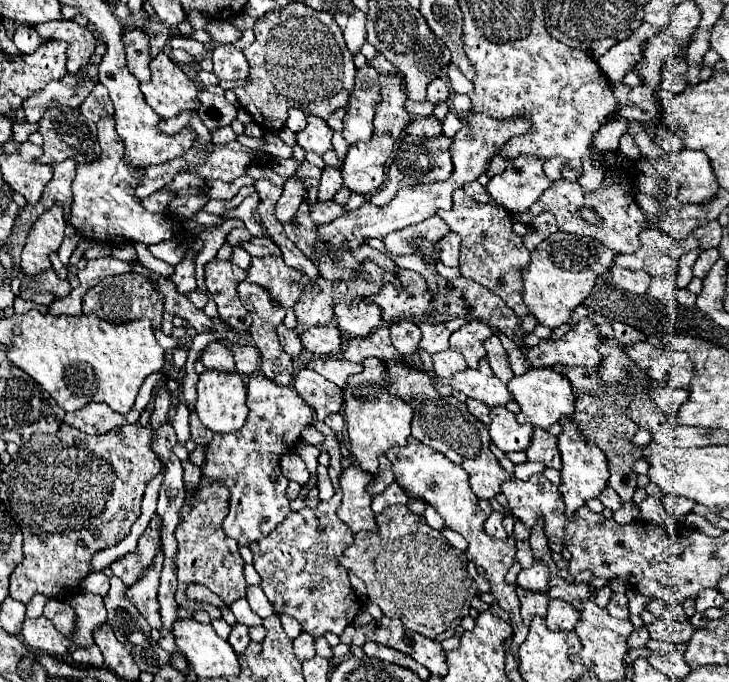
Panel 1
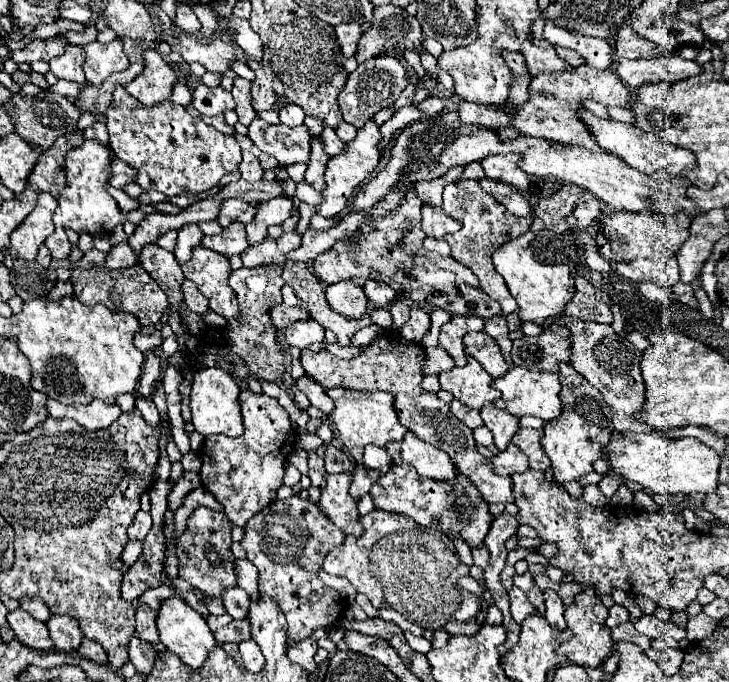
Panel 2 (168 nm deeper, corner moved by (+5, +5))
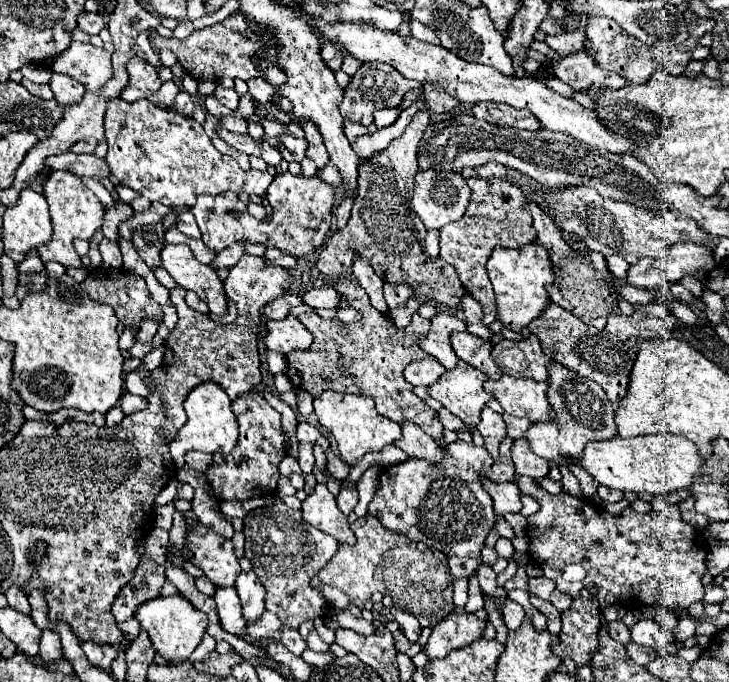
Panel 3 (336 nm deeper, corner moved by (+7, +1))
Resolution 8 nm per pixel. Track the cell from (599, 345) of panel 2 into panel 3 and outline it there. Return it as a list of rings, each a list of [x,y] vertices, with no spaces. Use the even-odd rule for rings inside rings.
[[[548,303],[542,315],[528,325],[528,331],[540,339],[542,351],[548,351],[548,357],[602,385],[610,401],[616,403],[626,395],[636,353],[628,349],[620,339],[612,339],[612,335],[608,335],[606,331],[588,327],[586,323],[582,323],[578,317],[574,317],[570,311],[562,309],[556,303]]]

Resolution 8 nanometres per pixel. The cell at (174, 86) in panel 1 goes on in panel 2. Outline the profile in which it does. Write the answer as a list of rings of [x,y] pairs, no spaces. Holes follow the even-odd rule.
[[[156,49],[144,53],[144,63],[144,71],[126,85],[126,91],[146,107],[154,107],[170,99],[178,77]]]

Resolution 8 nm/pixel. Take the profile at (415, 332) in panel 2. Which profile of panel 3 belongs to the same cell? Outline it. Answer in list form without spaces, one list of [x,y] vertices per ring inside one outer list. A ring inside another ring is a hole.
[[[410,297],[406,303],[402,303],[402,305],[396,307],[396,309],[390,309],[388,313],[392,315],[392,319],[394,319],[394,323],[396,323],[398,327],[406,327],[406,325],[410,323],[412,315],[418,311],[418,307],[420,307],[420,303],[418,303],[414,297]]]

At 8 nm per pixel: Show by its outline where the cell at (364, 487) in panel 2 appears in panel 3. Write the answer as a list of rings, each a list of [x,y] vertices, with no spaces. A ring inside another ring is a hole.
[[[342,489],[336,497],[336,503],[338,503],[338,509],[344,513],[344,515],[350,515],[350,511],[354,509],[354,505],[358,503],[358,491],[352,491],[352,489]]]

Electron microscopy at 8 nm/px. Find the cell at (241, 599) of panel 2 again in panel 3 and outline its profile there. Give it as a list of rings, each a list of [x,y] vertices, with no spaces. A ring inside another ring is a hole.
[[[224,587],[224,589],[216,589],[214,601],[218,605],[218,619],[224,631],[252,643],[252,645],[260,645],[258,639],[252,639],[246,635],[246,619],[242,615],[242,605],[240,605],[240,597],[236,593],[234,587]]]

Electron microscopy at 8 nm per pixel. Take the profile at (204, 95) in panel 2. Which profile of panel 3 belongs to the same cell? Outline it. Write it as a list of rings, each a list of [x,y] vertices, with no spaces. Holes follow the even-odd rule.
[[[216,87],[216,97],[218,97],[218,101],[220,103],[224,103],[228,109],[236,109],[238,107],[238,101],[240,101],[240,97],[238,97],[238,93],[236,93],[236,89],[224,89],[224,87]]]

